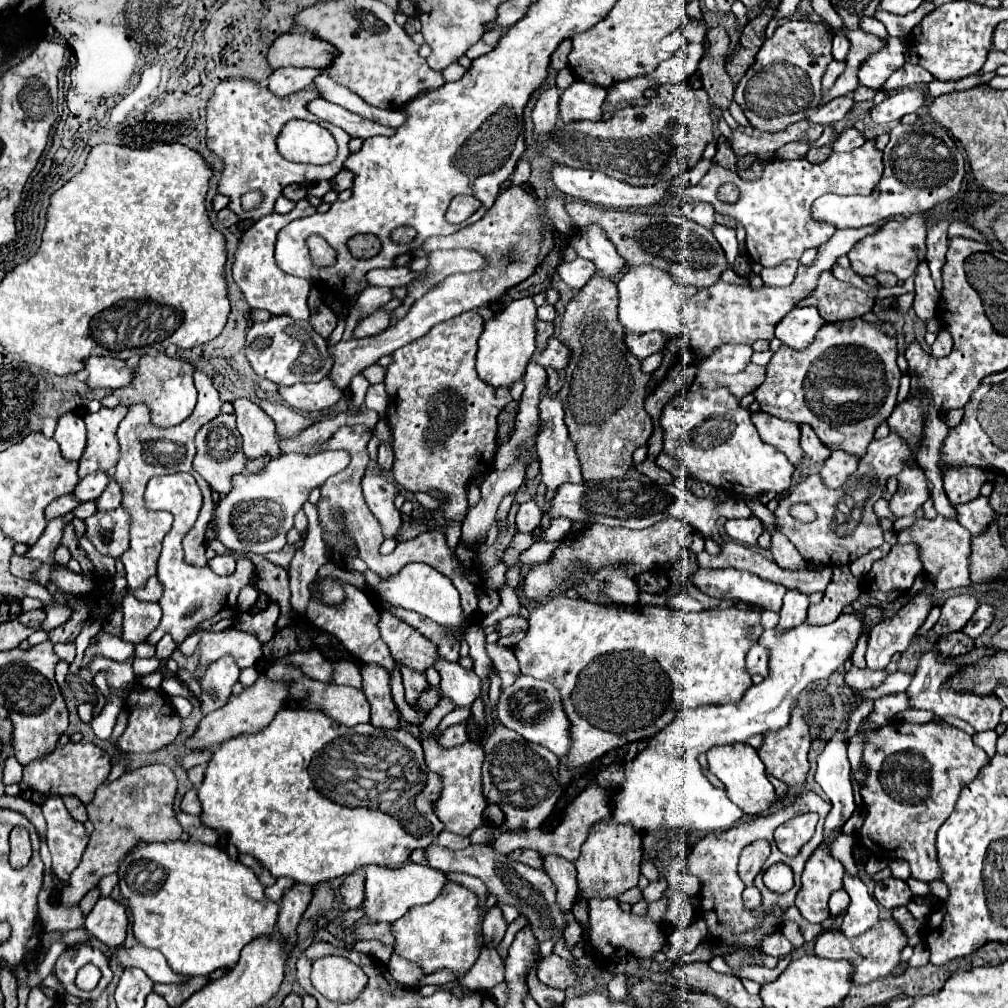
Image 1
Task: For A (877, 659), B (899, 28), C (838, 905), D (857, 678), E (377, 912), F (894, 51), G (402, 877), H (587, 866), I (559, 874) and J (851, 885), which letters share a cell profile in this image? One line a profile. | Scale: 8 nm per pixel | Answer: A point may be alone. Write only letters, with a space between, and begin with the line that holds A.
A
B
C
D
E G
F
H
I
J

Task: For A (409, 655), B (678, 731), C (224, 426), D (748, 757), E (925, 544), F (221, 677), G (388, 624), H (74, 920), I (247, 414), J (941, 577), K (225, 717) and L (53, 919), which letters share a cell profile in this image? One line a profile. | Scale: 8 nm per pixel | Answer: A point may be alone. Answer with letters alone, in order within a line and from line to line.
A G
B
C
D
E J
F
H L
I
K

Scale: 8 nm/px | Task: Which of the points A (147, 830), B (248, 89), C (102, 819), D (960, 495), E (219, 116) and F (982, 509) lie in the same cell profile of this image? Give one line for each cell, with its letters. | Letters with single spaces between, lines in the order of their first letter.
A C
B E
D
F

